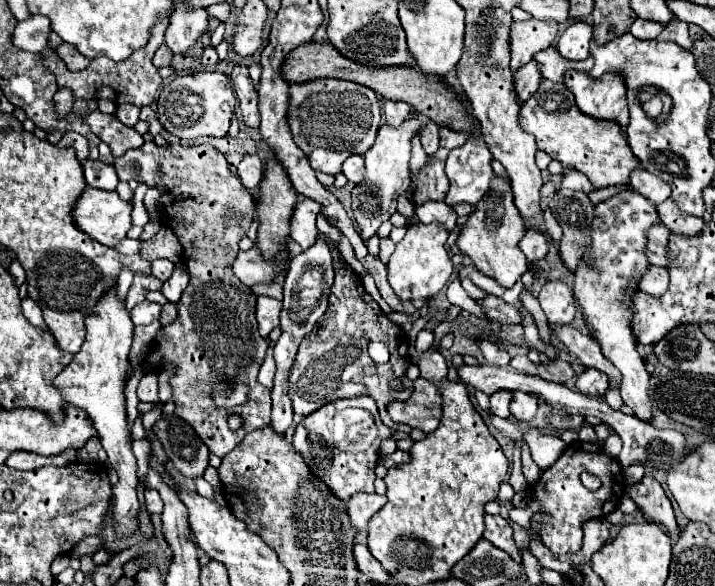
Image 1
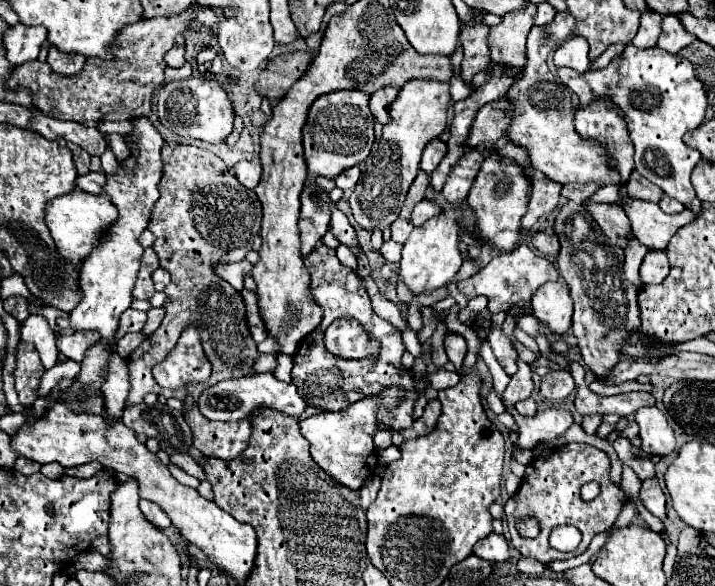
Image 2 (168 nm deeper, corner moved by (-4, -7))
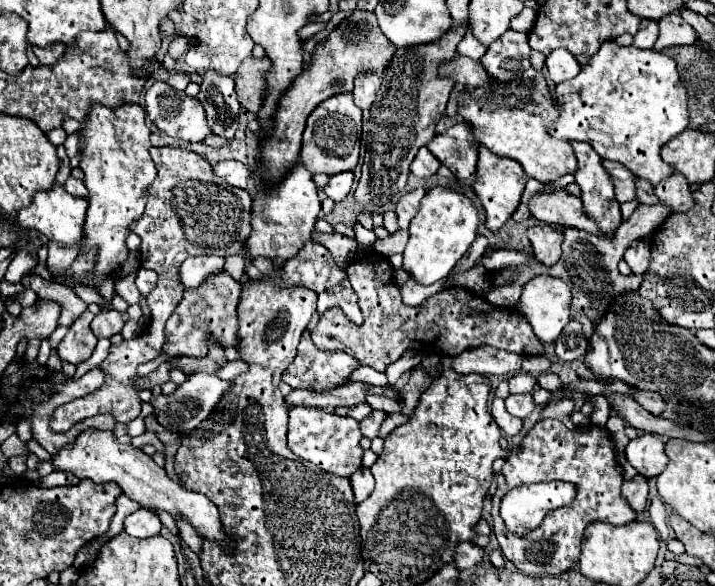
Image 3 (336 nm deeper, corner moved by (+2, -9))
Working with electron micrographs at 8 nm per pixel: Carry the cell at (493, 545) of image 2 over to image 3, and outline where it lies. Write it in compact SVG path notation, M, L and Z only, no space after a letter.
M461 543L457 545L457 553L453 553L453 565L457 569L469 569L481 563L485 557L485 551L481 547L475 547L471 543Z

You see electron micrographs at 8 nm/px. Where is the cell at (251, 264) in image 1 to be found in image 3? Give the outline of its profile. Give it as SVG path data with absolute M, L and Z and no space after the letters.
M205 255L205 257L187 257L181 263L179 279L187 289L195 289L201 285L201 281L209 275L215 275L223 269L223 257L217 255Z

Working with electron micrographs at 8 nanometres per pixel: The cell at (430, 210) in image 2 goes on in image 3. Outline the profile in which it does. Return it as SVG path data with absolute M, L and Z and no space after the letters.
M413 189L413 191L405 193L405 195L397 201L395 213L397 213L397 223L399 223L401 229L407 229L407 227L409 227L409 221L415 217L423 195L425 195L425 189Z

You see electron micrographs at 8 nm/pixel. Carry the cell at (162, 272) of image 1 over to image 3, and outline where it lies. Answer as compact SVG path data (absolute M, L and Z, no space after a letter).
M139 267L139 269L137 269L135 283L137 283L137 289L141 291L141 295L145 297L145 295L157 285L157 273L155 273L155 271L149 271L149 269L145 269L145 267Z

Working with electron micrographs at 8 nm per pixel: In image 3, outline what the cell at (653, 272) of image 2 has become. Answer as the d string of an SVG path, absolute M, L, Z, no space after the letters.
M633 241L633 245L629 245L629 249L625 251L623 259L635 275L643 275L649 267L649 245L645 241Z

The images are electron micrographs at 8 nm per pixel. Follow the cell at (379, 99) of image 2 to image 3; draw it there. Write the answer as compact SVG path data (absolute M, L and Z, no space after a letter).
M359 73L355 77L355 87L353 87L353 97L355 97L355 105L363 111L367 111L373 101L375 101L375 93L379 89L379 75L377 73Z

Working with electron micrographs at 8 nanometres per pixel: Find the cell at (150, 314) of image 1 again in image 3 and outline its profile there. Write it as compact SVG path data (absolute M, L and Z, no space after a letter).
M101 311L95 315L95 319L91 321L91 329L93 333L103 339L103 337L111 337L115 333L121 331L121 327L127 321L127 313L119 313L119 311Z

